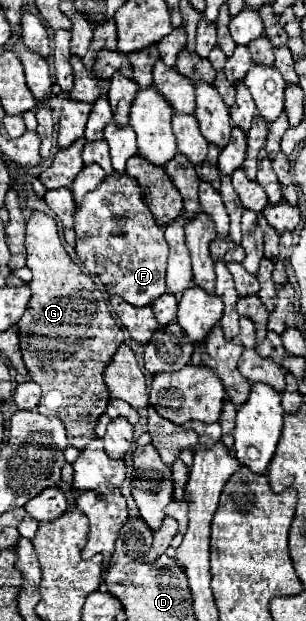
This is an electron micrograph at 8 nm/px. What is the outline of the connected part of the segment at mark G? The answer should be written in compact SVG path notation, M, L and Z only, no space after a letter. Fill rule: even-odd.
M33 210L27 220L25 234L27 248L27 268L33 272L33 280L29 282L31 300L29 306L19 320L19 340L23 362L31 374L31 378L43 388L43 402L39 402L37 412L45 416L57 416L63 420L67 428L69 444L77 450L83 450L95 438L95 422L105 412L109 402L109 392L103 382L103 370L111 362L111 356L125 342L125 332L117 324L115 316L109 312L107 300L99 284L93 282L73 260L67 256L67 250L59 238L57 222L39 210Z

